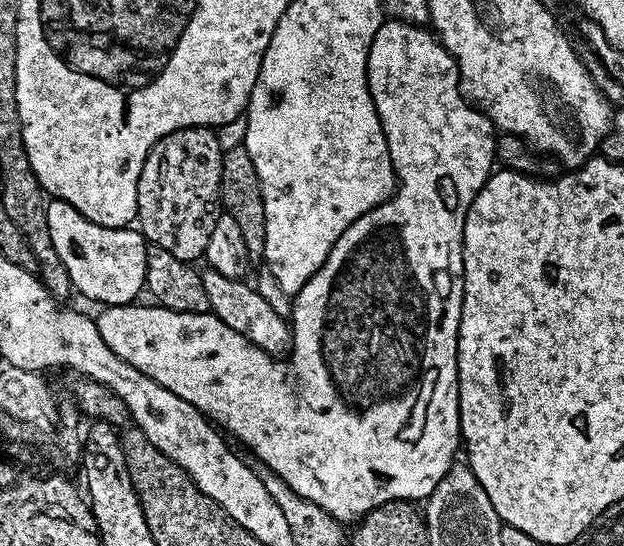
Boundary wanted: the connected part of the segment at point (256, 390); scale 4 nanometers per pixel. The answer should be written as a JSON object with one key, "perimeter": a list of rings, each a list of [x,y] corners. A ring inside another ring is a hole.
{"perimeter":[[[385,20],[373,36],[373,44],[367,49],[367,83],[369,92],[375,101],[377,116],[389,144],[389,156],[395,169],[397,189],[391,199],[377,208],[365,212],[333,244],[325,264],[304,284],[299,293],[294,295],[289,325],[291,327],[291,378],[287,378],[287,366],[283,360],[276,360],[272,355],[257,348],[241,332],[233,332],[229,324],[221,321],[216,314],[190,314],[167,310],[161,305],[109,306],[100,309],[95,323],[101,334],[101,340],[121,360],[133,364],[145,376],[157,380],[169,392],[181,396],[193,408],[197,408],[220,431],[226,432],[232,439],[244,442],[261,461],[267,465],[270,473],[276,474],[297,496],[317,504],[329,516],[336,518],[340,524],[355,524],[363,515],[387,502],[400,500],[426,500],[437,488],[437,484],[447,470],[456,461],[455,449],[461,446],[459,429],[459,321],[463,307],[463,229],[465,216],[477,196],[477,192],[487,183],[493,173],[495,160],[495,137],[497,131],[482,110],[471,105],[459,91],[459,69],[455,57],[443,47],[443,43],[430,29],[414,26],[408,22]]]}

